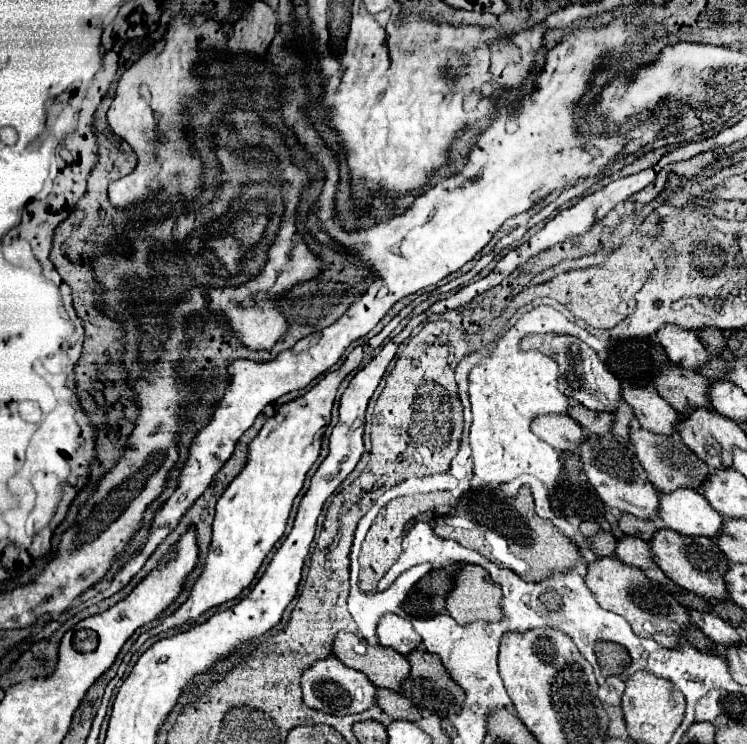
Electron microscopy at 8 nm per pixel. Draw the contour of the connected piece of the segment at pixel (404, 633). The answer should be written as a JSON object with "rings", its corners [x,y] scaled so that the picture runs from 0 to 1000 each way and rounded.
{"rings":[[[517,825],[506,836],[506,860],[511,868],[530,871],[541,882],[549,879],[562,866],[562,855],[552,844],[549,833],[535,831],[533,825]]]}

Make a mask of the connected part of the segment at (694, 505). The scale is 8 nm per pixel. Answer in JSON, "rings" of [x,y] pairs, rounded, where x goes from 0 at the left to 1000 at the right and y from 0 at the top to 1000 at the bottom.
{"rings":[[[908,656],[902,661],[881,661],[881,667],[881,694],[894,710],[921,720],[961,720],[969,696],[950,683],[948,672],[937,661]]]}

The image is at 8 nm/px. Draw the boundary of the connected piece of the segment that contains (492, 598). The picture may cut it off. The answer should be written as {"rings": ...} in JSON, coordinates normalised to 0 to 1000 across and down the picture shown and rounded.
{"rings":[[[621,758],[608,790],[597,804],[597,817],[613,839],[629,833],[669,833],[672,790],[640,758]]]}

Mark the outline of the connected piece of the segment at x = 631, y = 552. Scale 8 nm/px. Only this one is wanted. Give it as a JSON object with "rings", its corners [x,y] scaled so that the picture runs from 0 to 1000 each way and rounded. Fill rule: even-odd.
{"rings":[[[835,718],[825,728],[825,750],[851,763],[859,763],[859,755],[873,755],[873,747],[867,739],[870,739],[867,728],[862,728],[854,720]]]}

